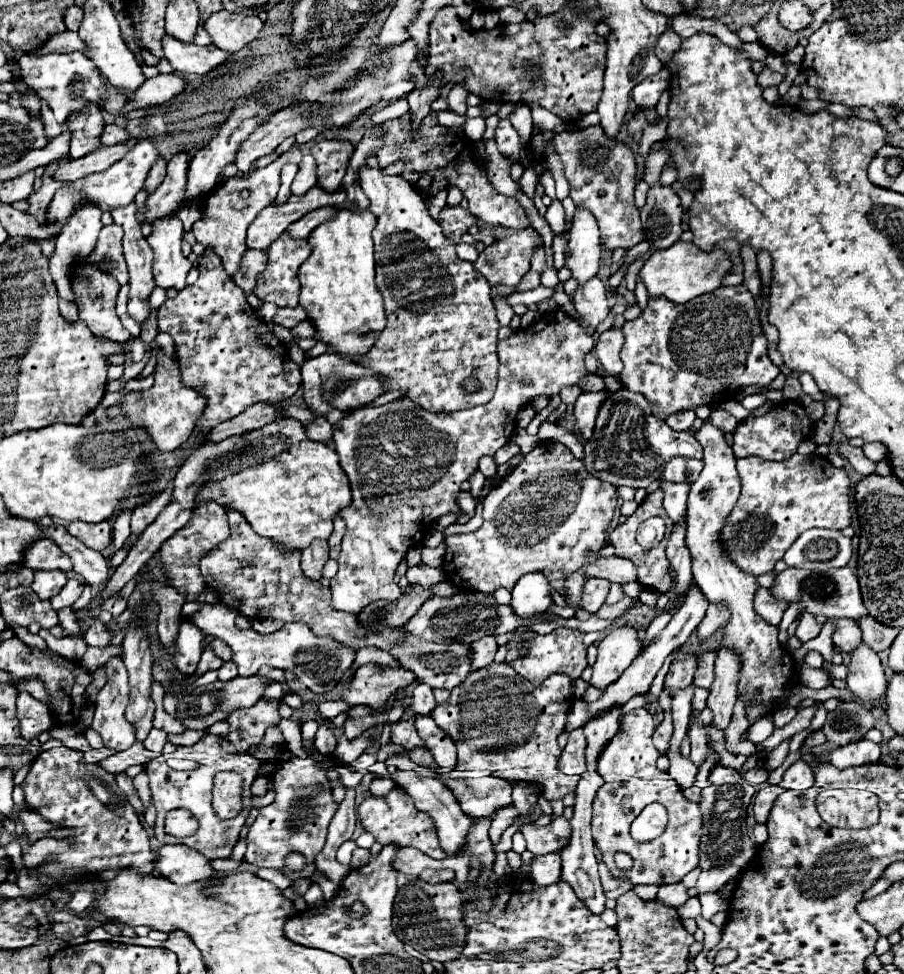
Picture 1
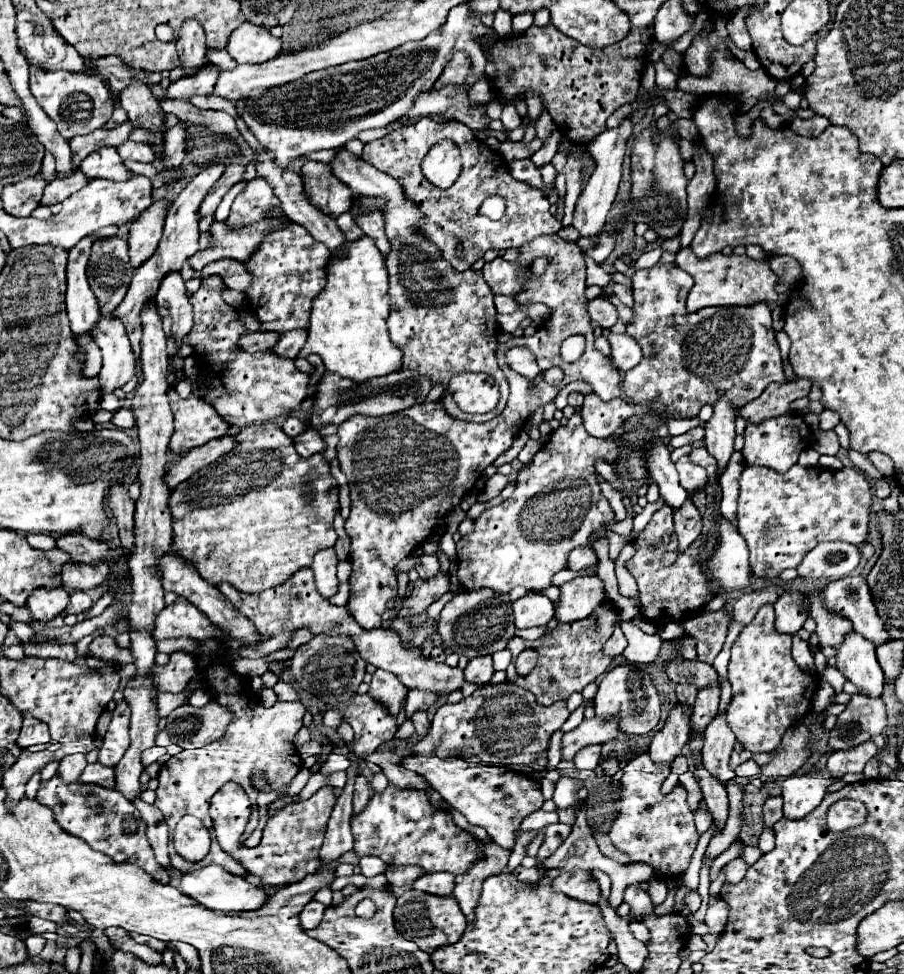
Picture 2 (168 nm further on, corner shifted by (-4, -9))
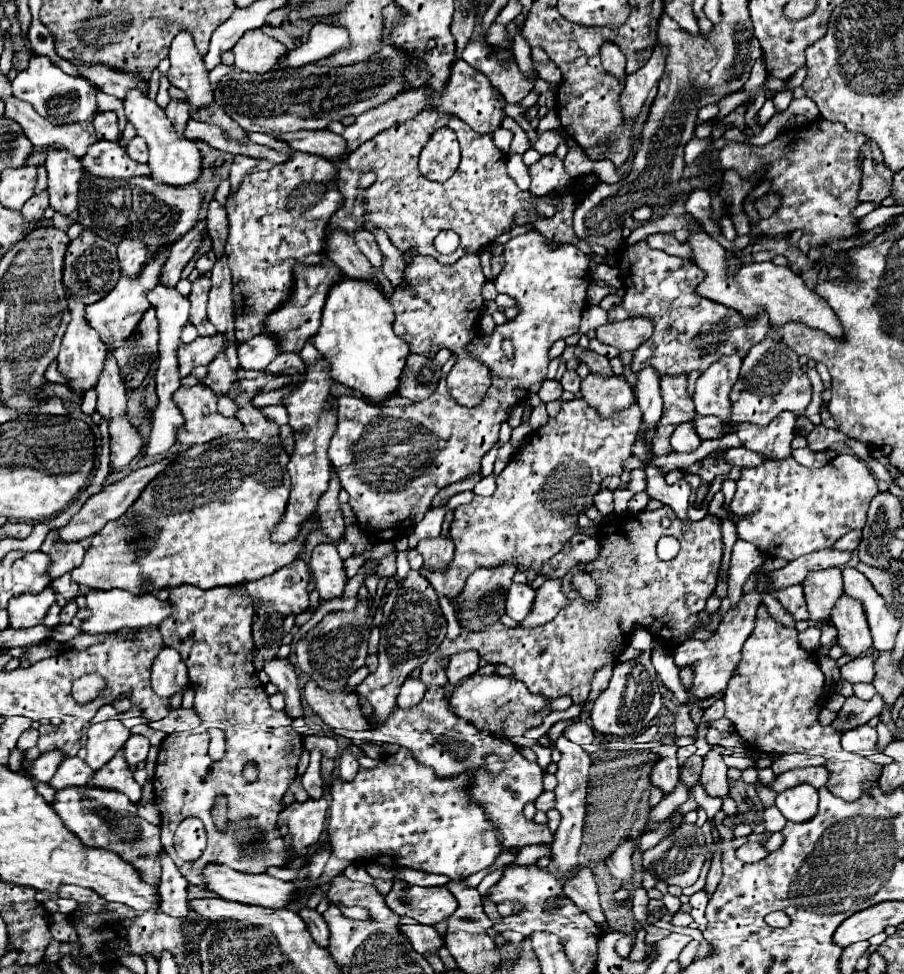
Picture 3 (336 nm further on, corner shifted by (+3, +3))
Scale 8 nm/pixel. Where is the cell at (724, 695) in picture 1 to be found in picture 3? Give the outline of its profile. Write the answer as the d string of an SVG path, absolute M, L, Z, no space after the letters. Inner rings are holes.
M712 748L706 754L704 760L704 768L702 768L702 776L700 776L700 784L706 790L708 796L714 798L726 798L728 796L728 778L726 778L726 764L722 760L724 748Z

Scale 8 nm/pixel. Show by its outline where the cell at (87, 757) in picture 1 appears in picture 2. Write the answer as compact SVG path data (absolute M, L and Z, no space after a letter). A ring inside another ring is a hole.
M85 754L65 756L59 764L57 774L63 778L63 782L77 782L77 778L81 778L81 770L85 770L85 766L87 766Z

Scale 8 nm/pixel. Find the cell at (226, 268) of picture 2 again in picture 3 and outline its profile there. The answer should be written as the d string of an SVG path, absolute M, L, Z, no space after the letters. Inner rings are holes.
M210 250L208 254L198 256L198 260L196 260L196 268L200 270L200 274L206 274L206 272L210 272L210 270L212 270L214 262L216 262L216 256L214 256L214 252Z

